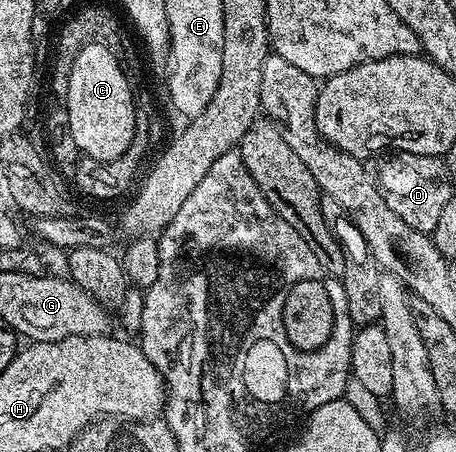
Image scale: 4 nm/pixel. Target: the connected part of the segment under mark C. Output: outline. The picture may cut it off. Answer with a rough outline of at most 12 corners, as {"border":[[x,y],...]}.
{"border":[[102,43],[74,55],[68,125],[86,159],[132,145],[134,87]]}

